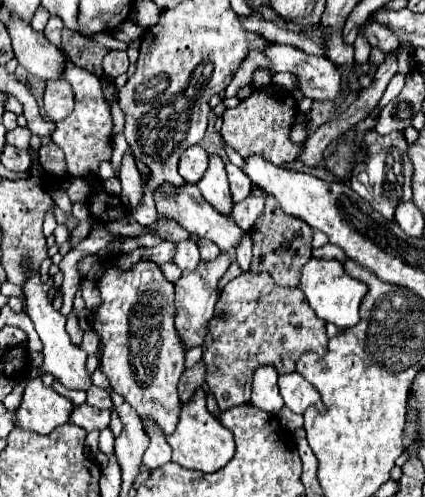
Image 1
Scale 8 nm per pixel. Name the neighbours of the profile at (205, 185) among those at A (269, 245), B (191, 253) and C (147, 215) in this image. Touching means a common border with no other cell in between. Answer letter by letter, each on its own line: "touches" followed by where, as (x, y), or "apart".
A: apart
B: apart
C: apart

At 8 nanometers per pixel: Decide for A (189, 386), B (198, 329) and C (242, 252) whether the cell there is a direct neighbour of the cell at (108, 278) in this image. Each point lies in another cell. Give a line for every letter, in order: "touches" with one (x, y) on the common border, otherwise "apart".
A: touches (177, 387)
B: touches (175, 318)
C: apart

